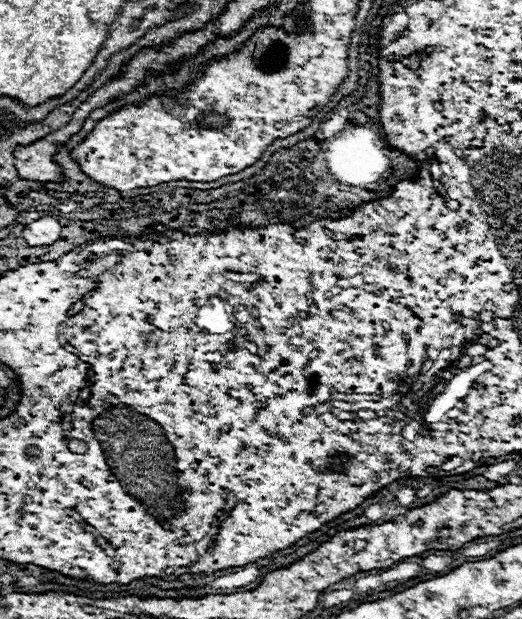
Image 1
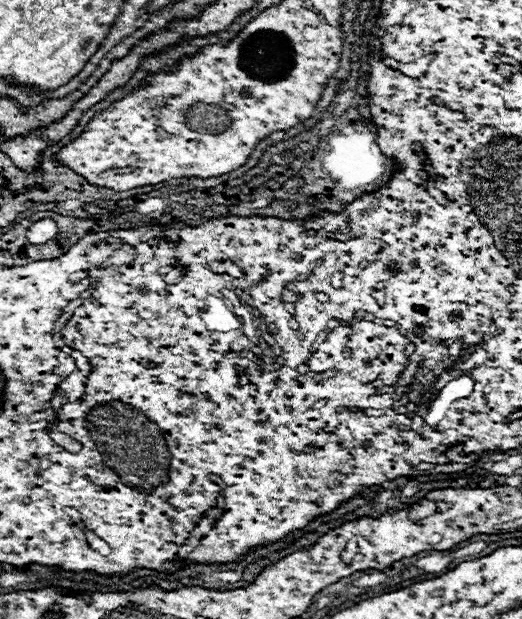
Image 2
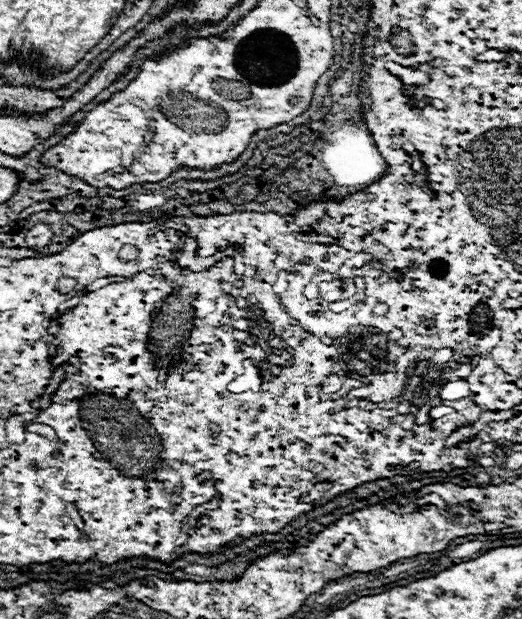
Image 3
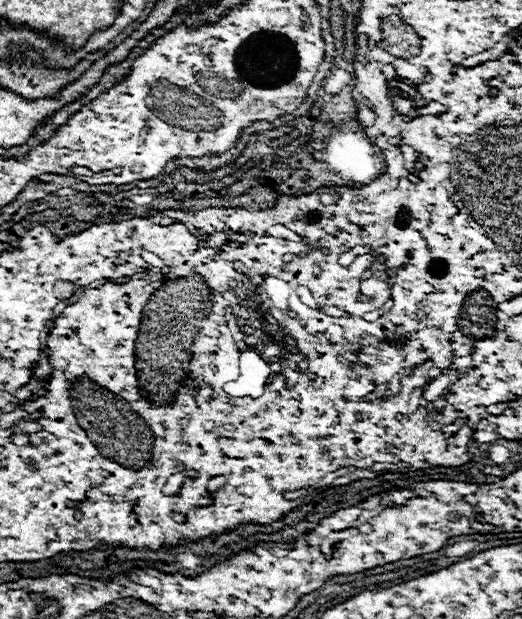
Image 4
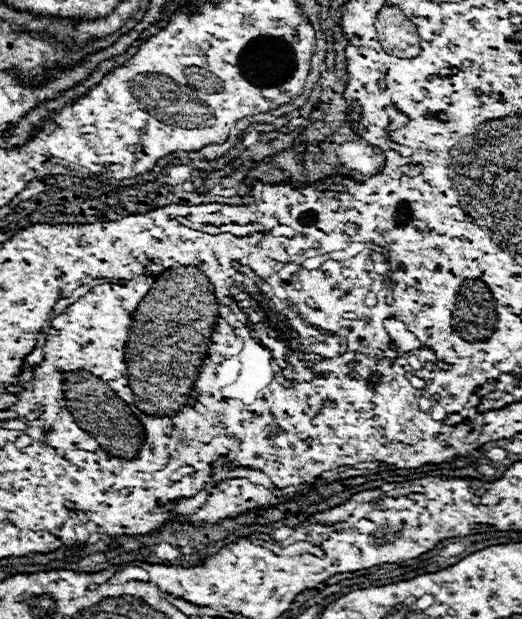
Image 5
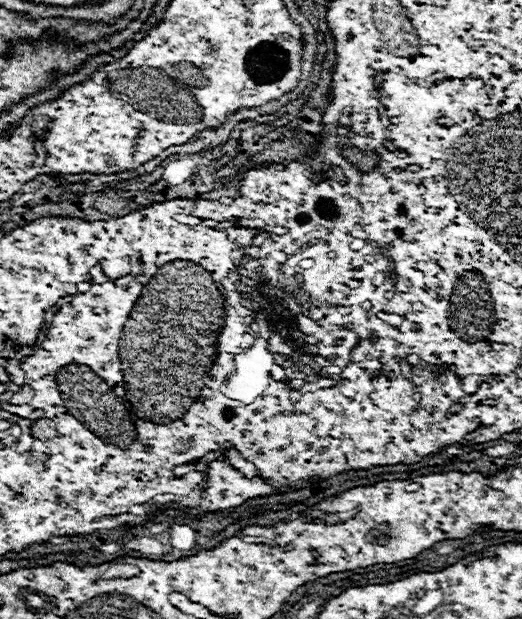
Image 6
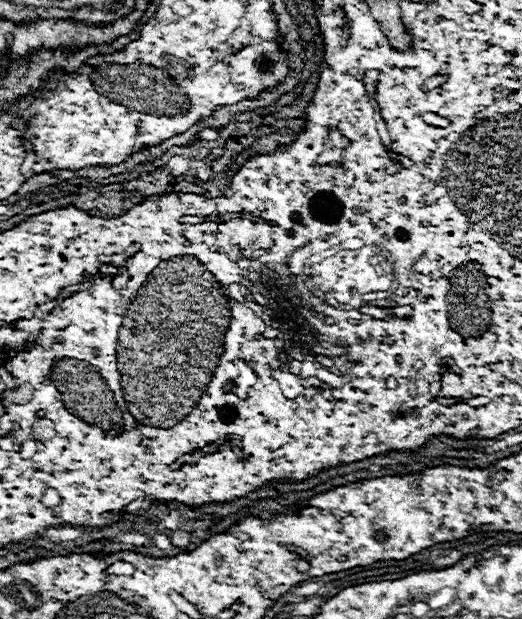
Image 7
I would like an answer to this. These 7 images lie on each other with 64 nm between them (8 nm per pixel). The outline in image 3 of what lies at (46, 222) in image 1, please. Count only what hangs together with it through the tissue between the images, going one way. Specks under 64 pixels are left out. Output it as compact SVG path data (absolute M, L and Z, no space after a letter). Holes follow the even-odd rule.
M36 224L26 234L26 246L32 248L32 250L42 250L44 246L50 244L50 240L52 240L52 232L46 224Z

